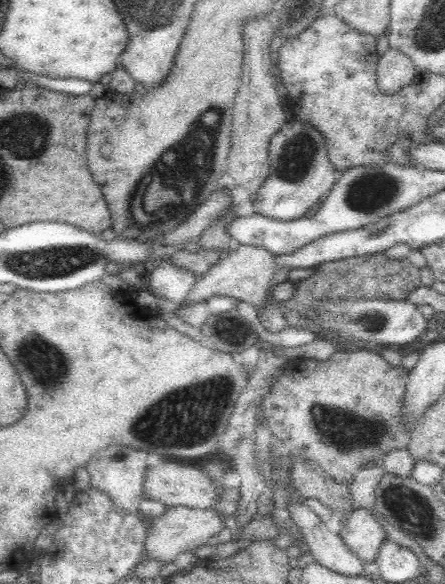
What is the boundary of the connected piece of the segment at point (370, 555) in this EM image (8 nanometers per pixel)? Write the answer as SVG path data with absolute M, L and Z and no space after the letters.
M357 505L351 515L344 519L343 527L337 534L364 565L370 566L375 564L379 547L387 539L385 529L373 513Z

